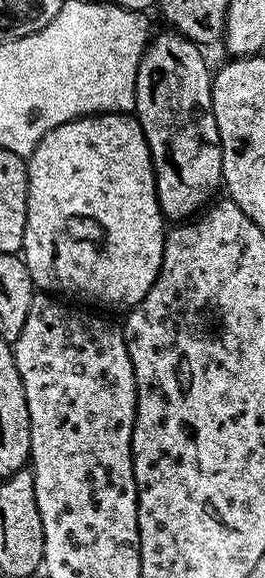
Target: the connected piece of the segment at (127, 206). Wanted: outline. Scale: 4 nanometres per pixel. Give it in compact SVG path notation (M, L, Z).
M115 113L112 115L84 115L80 119L73 119L56 129L52 129L36 145L36 149L28 157L28 213L24 225L24 241L20 255L25 260L31 281L35 288L42 293L57 293L62 297L75 295L78 299L87 299L90 303L99 303L102 307L122 307L129 309L135 307L142 298L152 289L162 264L164 241L167 228L162 227L164 216L158 198L156 197L156 181L154 180L154 166L142 126L137 118L130 113Z

